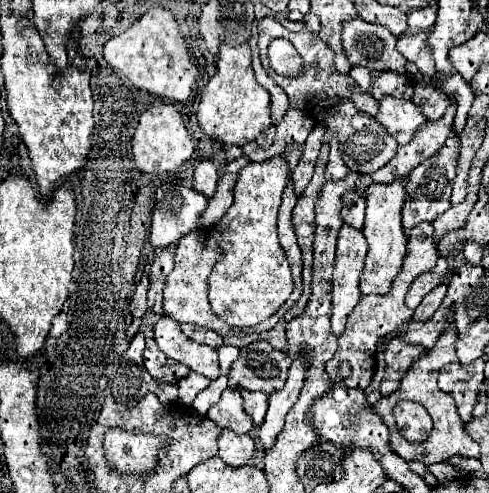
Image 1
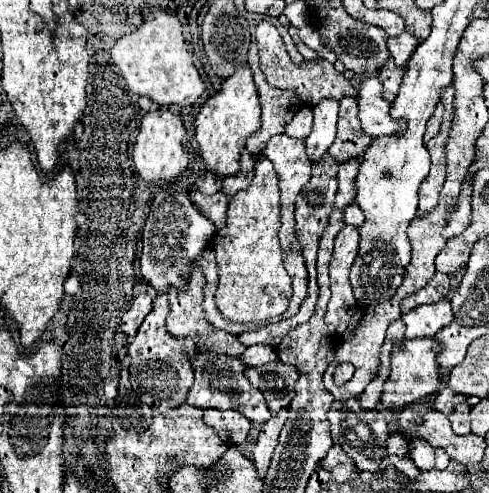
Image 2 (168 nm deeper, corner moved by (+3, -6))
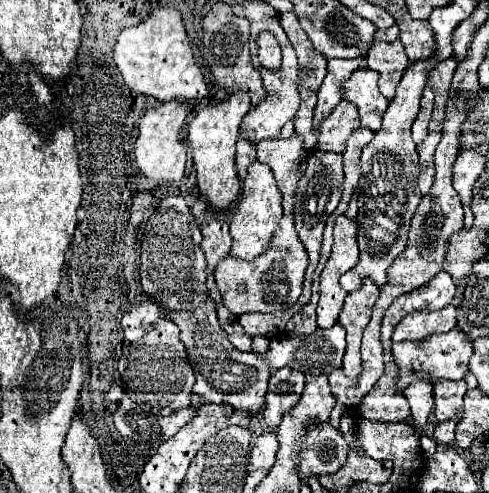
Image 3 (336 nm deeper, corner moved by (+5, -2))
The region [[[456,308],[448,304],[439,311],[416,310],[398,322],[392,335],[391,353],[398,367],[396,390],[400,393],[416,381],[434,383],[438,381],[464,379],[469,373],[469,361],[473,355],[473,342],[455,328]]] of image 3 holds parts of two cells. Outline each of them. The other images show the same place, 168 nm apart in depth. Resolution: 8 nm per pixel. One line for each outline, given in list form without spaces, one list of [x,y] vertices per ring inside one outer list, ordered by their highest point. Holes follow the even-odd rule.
[[[451,304],[439,311],[416,310],[398,322],[391,339],[392,342],[418,341],[427,336],[455,329],[456,323],[456,308]]]
[[[459,329],[434,334],[418,341],[405,340],[393,342],[391,353],[398,367],[396,390],[400,393],[416,381],[434,383],[438,381],[464,379],[469,373],[469,361],[473,355],[473,342],[469,341]]]

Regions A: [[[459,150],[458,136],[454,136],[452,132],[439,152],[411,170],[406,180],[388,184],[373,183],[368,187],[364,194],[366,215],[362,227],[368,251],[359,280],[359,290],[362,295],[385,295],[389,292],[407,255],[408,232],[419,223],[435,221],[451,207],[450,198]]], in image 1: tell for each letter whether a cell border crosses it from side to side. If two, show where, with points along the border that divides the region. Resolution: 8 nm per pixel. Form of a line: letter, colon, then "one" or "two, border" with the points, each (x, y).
A: two, border (405, 180), (403, 187), (406, 198), (400, 209), (400, 216), (401, 226), (406, 235)

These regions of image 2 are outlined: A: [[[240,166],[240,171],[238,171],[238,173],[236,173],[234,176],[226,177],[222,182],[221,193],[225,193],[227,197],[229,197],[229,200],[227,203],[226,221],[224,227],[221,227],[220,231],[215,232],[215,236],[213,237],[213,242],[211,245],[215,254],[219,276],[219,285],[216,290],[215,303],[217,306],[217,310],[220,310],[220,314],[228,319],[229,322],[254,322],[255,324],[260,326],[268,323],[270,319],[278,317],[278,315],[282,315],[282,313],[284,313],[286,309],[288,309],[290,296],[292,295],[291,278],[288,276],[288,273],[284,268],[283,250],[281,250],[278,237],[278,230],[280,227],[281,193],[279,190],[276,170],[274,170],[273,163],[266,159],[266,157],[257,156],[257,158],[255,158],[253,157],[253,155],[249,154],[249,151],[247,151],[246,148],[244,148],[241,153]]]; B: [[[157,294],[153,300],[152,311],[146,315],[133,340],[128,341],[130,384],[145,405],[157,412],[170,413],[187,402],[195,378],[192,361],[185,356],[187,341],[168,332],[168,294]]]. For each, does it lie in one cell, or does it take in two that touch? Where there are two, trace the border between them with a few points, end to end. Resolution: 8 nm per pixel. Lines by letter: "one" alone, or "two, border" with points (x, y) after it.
A: two, border (255, 158), (251, 181), (245, 188), (229, 198)
B: one

